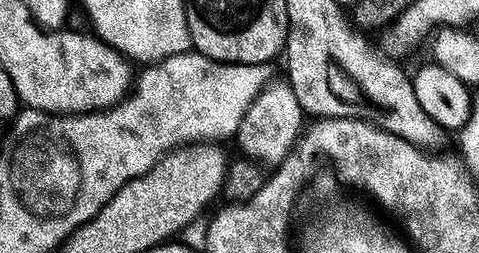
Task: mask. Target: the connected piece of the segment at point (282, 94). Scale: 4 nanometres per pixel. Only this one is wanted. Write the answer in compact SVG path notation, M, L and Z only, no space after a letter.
M276 79L256 96L254 103L250 103L236 132L234 144L241 149L239 152L245 158L264 167L279 167L296 147L305 125L306 114L294 91L289 87L287 80Z

